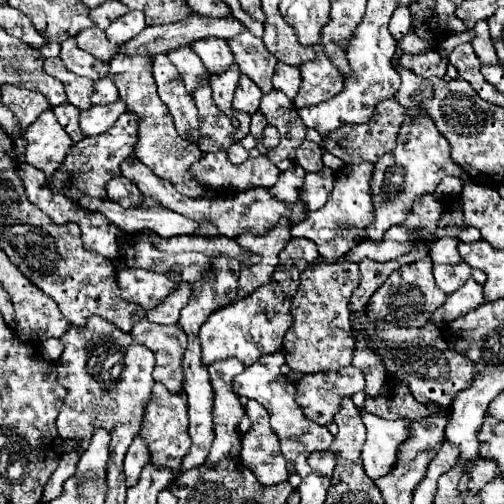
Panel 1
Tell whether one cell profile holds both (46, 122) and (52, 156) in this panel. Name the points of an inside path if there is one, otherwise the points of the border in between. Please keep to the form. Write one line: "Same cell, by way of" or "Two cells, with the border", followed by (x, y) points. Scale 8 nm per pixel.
Same cell, by way of (49, 138)

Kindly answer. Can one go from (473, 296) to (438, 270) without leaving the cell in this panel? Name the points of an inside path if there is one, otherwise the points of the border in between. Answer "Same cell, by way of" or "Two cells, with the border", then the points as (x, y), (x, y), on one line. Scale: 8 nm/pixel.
Two cells, with the border (447, 295), (458, 291), (465, 283), (468, 283), (468, 280), (474, 280), (474, 282), (483, 286)

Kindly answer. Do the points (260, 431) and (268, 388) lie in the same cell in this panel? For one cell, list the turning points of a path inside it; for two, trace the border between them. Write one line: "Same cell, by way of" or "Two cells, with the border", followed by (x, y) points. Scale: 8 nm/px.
Two cells, with the border (249, 400), (257, 401), (257, 403), (260, 403), (260, 406), (267, 410), (267, 413), (270, 413), (271, 431), (274, 431), (279, 439)

